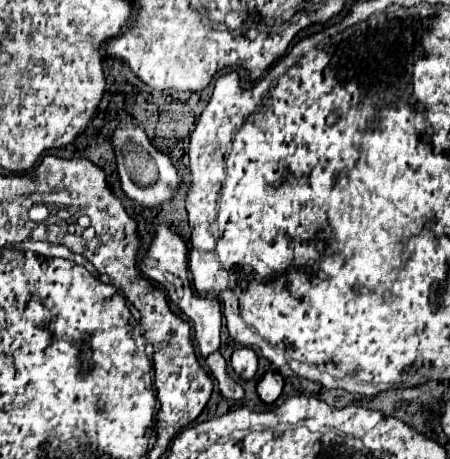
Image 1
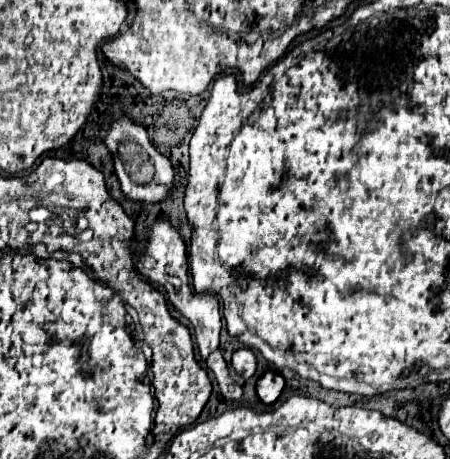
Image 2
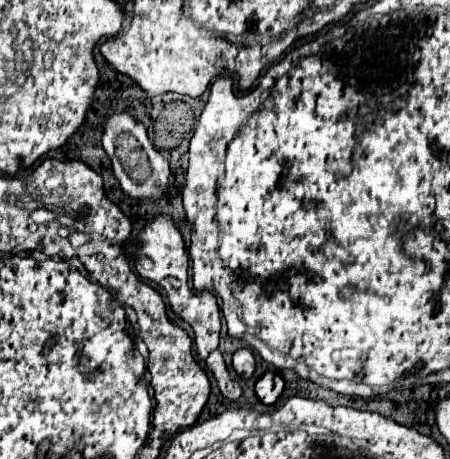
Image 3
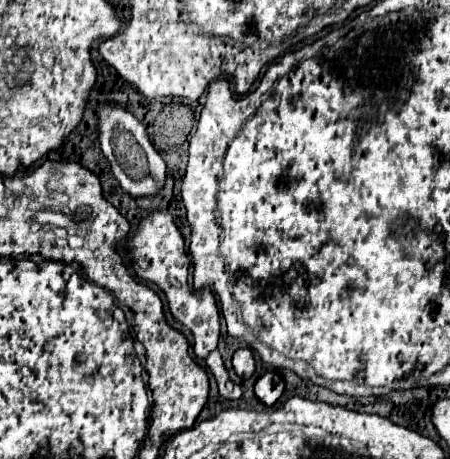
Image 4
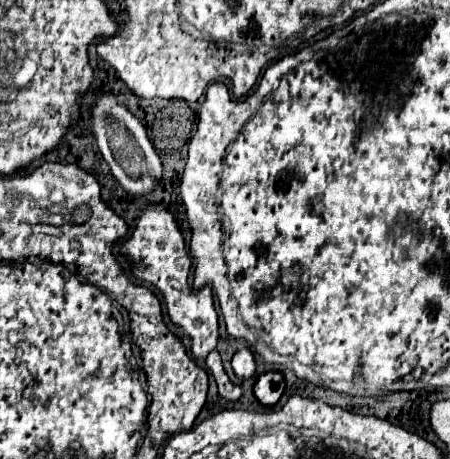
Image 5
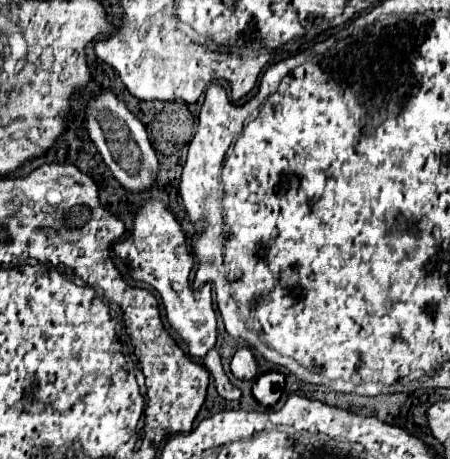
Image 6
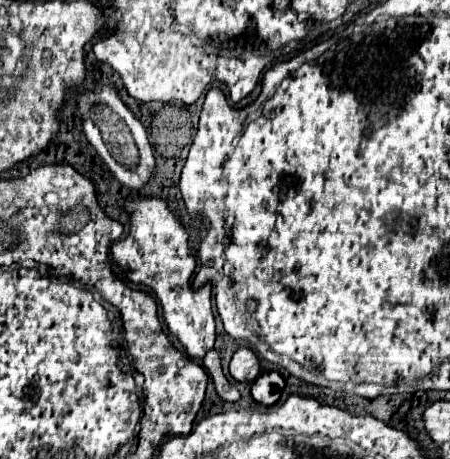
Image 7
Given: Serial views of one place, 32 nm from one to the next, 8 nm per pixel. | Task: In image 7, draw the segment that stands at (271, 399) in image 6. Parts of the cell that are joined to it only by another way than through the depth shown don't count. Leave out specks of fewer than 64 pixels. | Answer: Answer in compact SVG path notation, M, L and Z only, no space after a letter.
M264 372L252 384L252 398L264 406L278 402L284 390L284 378L278 372Z

